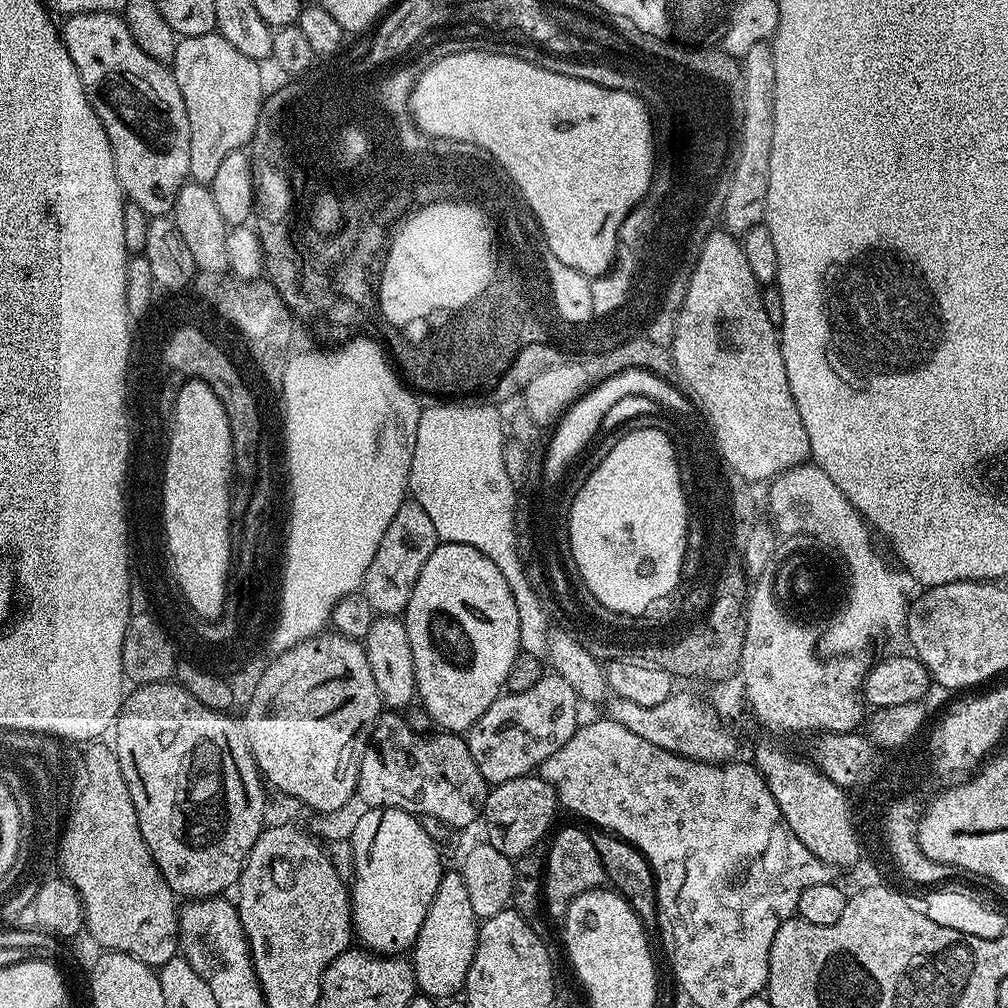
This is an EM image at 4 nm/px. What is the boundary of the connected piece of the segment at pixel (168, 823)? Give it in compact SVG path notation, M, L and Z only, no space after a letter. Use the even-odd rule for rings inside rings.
M165 682L133 687L116 717L115 732L114 751L138 814L138 826L162 878L180 898L227 893L239 881L246 858L266 827L266 784L246 742L243 723L228 712L204 706L181 684Z

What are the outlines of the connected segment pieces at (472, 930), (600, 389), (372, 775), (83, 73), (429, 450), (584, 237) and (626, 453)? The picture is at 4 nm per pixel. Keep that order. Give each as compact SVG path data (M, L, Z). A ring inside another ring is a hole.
M459 870L445 871L438 882L434 902L426 910L422 930L418 930L416 943L410 949L410 963L414 970L417 989L423 995L443 1002L463 989L466 974L470 974L470 962L474 962L474 950L478 946L480 924L470 906L470 894L466 891L466 882Z
M635 368L621 372L613 371L611 375L606 377L601 384L593 383L579 399L573 401L571 407L560 417L554 428L556 433L553 434L552 441L548 444L548 453L545 454L544 462L542 462L543 471L552 472L552 476L561 478L561 469L564 468L565 461L568 461L569 456L572 456L573 452L576 452L581 444L584 444L593 428L602 422L603 415L606 414L610 406L617 405L622 398L640 395L655 400L665 409L666 407L677 408L678 411L684 412L690 408L689 397L685 396L679 387L667 384L662 377L655 376L653 372Z
M400 714L381 715L376 727L372 730L368 749L360 759L356 783L358 800L361 800L368 808L397 808L403 812L411 812L417 818L426 815L440 818L453 830L468 828L475 820L477 823L484 815L490 785L482 778L482 770L474 766L474 758L470 754L467 739L463 735L453 734L447 730L436 733L438 733L437 736L415 733Z
M79 12L67 17L63 23L64 45L70 54L70 58L74 58L74 66L78 66L78 78L82 78L86 98L90 102L90 106L94 106L94 114L98 114L98 118L108 135L108 141L114 154L114 170L127 203L142 206L142 210L149 218L169 215L176 201L176 196L180 193L181 186L189 179L188 171L190 170L190 118L186 118L186 102L182 102L182 90L178 90L178 82L172 76L171 67L150 58L150 54L146 54L146 50L142 50L138 46L138 42L134 42L134 34L130 34L123 15L114 12Z
M436 402L433 408L425 407L418 418L418 430L414 438L414 458L410 462L408 491L411 499L426 510L430 522L434 522L437 541L445 544L474 546L498 570L514 594L514 606L518 606L518 638L523 651L543 657L546 652L546 631L544 627L550 622L549 609L545 601L536 593L533 578L525 568L516 547L516 503L518 488L510 482L502 454L506 443L506 424L500 421L501 409L495 404L479 402Z
M463 50L448 57L442 57L416 78L412 90L416 94L416 116L428 132L440 132L440 136L464 136L466 143L476 143L496 159L509 176L512 183L519 188L526 198L530 210L536 216L540 229L544 231L544 238L553 254L566 266L578 270L581 274L591 278L603 275L612 267L615 260L616 231L632 209L640 203L648 193L653 180L654 165L657 163L657 145L654 143L654 116L649 105L633 92L622 89L603 88L594 82L580 80L577 75L567 76L565 73L546 69L542 65L530 61L519 60L518 57L508 57L493 50L487 52L469 52Z
M660 429L634 430L633 433L627 434L622 442L618 442L618 446L614 447L610 454L606 455L606 458L602 459L602 462L583 482L576 497L573 498L573 504L570 506L568 514L566 548L572 551L572 560L576 563L576 568L580 571L580 580L588 588L588 592L594 594L594 598L598 598L598 602L602 602L602 606L609 607L610 610L616 611L618 614L640 616L653 606L659 605L656 604L659 600L665 599L667 601L681 580L678 569L680 569L681 552L687 552L688 517L690 515L688 504L684 501L686 491L680 482L681 467L681 461L678 459L677 452L668 434L663 433Z

